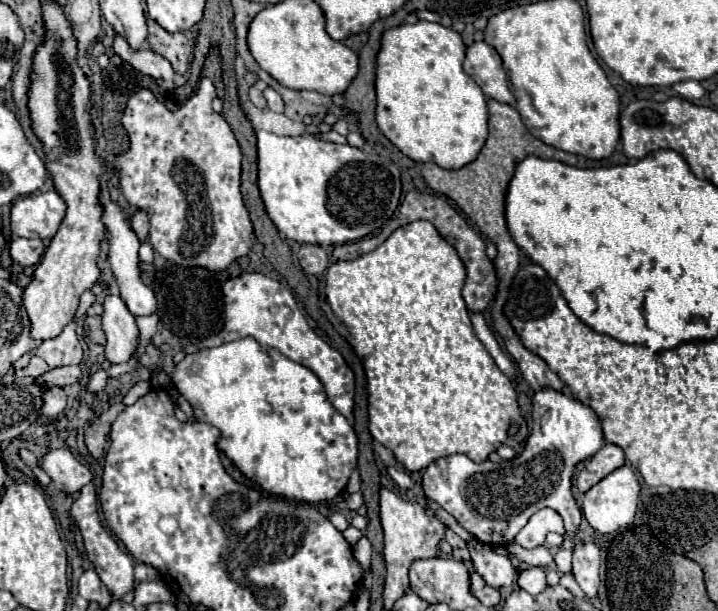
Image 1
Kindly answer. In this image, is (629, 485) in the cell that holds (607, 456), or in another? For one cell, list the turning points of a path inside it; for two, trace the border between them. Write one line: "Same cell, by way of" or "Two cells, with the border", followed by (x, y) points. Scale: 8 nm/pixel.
Two cells, with the border (582, 495), (597, 484), (597, 482), (603, 480), (605, 476), (613, 472), (613, 470), (623, 466), (626, 461)

